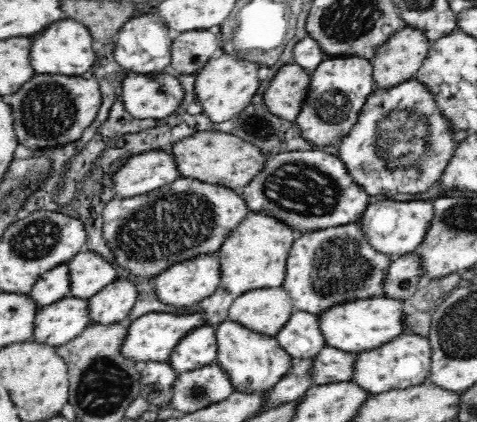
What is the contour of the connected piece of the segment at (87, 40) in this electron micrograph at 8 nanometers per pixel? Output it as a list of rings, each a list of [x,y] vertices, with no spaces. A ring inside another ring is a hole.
[[[72,18],[54,22],[38,38],[34,38],[34,50],[32,50],[34,70],[44,74],[48,72],[48,74],[66,74],[66,76],[90,75],[93,66],[97,64],[97,45],[84,23],[80,24]]]

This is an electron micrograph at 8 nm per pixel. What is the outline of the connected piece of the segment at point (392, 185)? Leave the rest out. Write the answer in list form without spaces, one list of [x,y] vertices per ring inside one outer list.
[[[406,79],[387,89],[375,87],[360,111],[358,122],[339,143],[338,156],[349,168],[353,180],[369,195],[418,194],[426,192],[444,177],[459,146],[454,140],[456,132],[445,111],[438,105],[436,93],[421,79]]]

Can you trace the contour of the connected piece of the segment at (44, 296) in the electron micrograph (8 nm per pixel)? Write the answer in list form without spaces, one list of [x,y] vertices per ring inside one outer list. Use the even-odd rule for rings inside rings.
[[[69,261],[58,263],[58,266],[42,274],[30,294],[33,295],[38,306],[48,306],[54,301],[70,296],[72,291],[71,279]]]

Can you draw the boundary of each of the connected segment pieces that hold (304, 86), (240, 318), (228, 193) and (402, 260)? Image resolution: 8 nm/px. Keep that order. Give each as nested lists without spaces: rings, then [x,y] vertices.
[[[296,63],[282,66],[266,88],[264,102],[268,109],[280,118],[296,121],[302,112],[302,104],[308,98],[310,82],[312,72],[302,66]]]
[[[282,287],[262,288],[235,297],[228,320],[255,333],[275,337],[295,311],[292,299]]]
[[[178,178],[170,185],[131,197],[116,197],[103,213],[104,237],[112,249],[113,261],[135,276],[156,277],[173,264],[196,255],[217,252],[230,233],[248,217],[248,204],[237,189],[202,182],[196,178]]]
[[[416,251],[400,255],[390,264],[382,295],[408,301],[424,282],[424,274],[422,255],[418,255]]]

